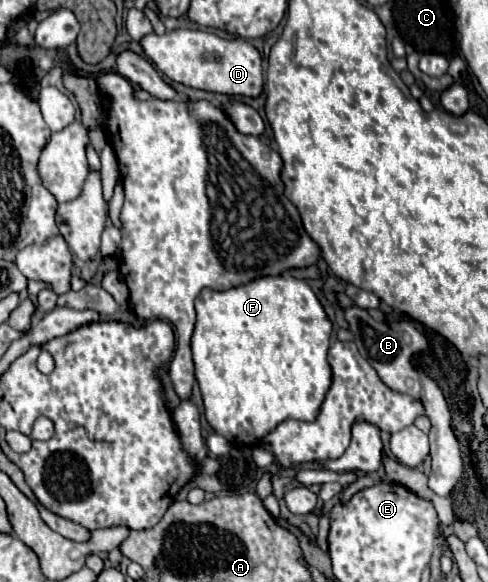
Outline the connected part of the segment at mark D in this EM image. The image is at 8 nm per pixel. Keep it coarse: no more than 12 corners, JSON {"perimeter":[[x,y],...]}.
{"perimeter":[[179,28],[141,40],[173,82],[227,96],[263,94],[247,40]]}

